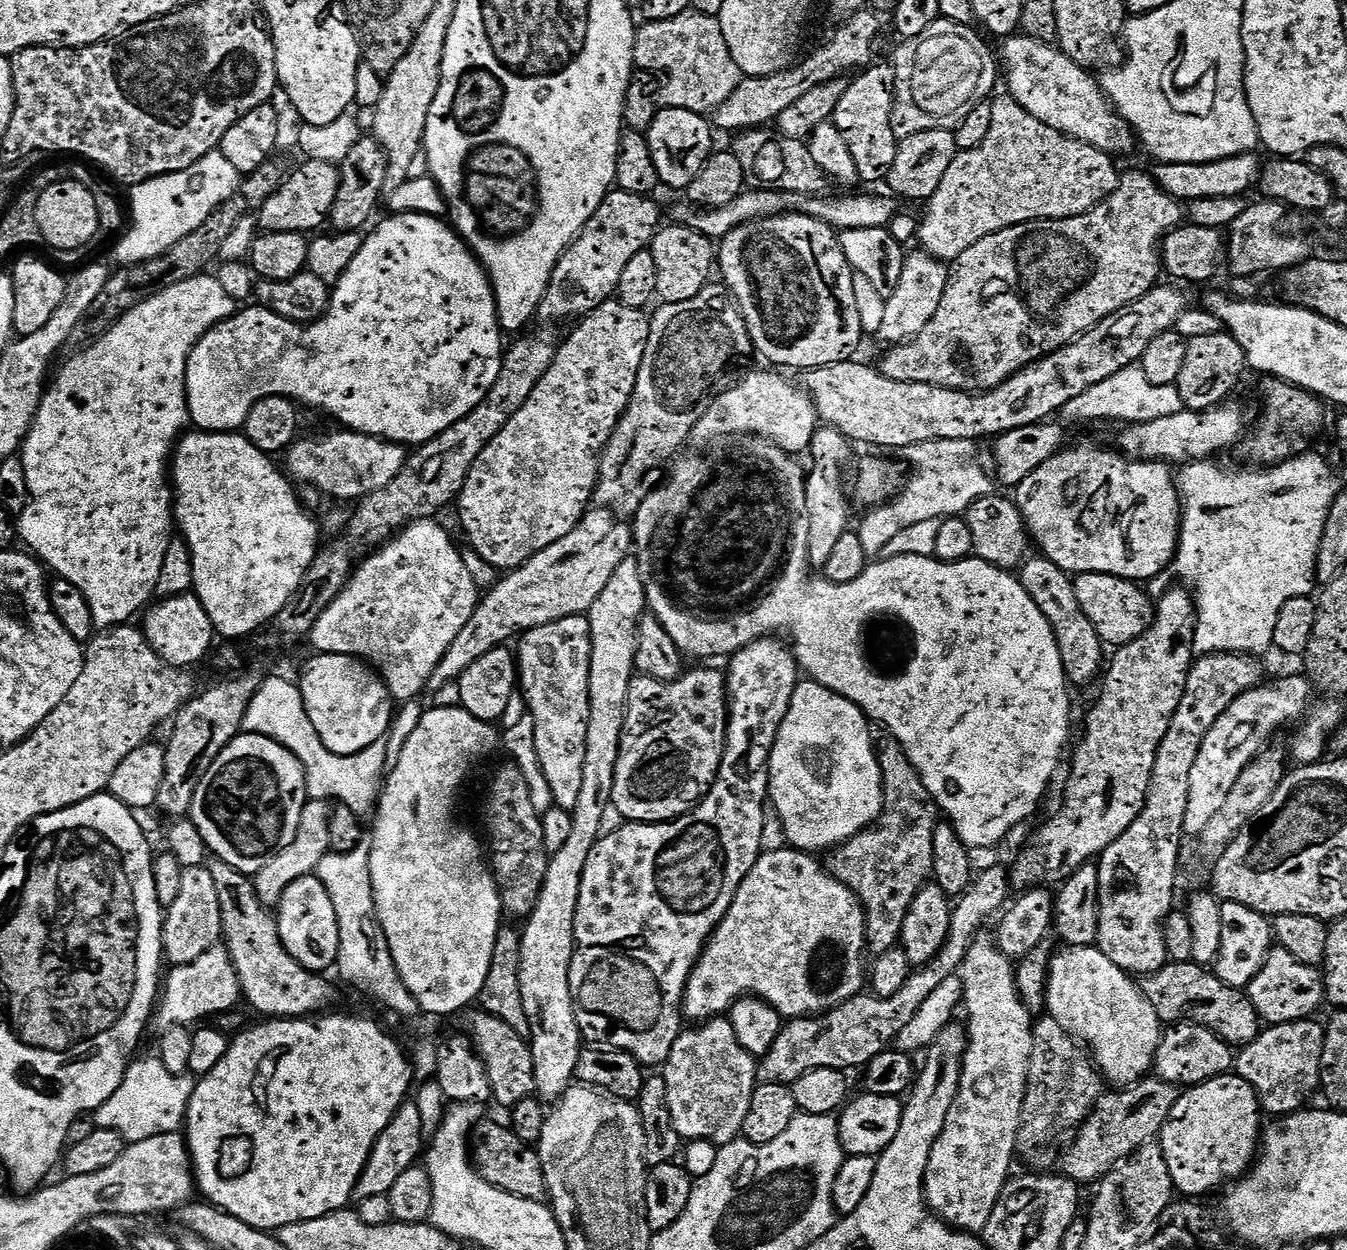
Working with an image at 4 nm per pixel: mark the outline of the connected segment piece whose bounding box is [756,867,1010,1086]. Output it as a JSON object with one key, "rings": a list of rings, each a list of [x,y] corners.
{"rings":[[[988,868],[977,875],[972,887],[955,901],[952,909],[950,934],[936,959],[927,966],[920,966],[909,976],[906,986],[893,996],[861,994],[847,1000],[833,1012],[814,1016],[792,1018],[781,1027],[774,1046],[759,1057],[756,1079],[760,1084],[794,1085],[802,1074],[810,1070],[838,1068],[841,1070],[863,1069],[878,1054],[889,1051],[899,1041],[902,1030],[910,1026],[910,1018],[922,1010],[922,1002],[946,982],[946,978],[957,975],[964,967],[964,959],[977,936],[981,935],[984,923],[995,917],[1009,903],[1010,872],[1005,868]]]}

